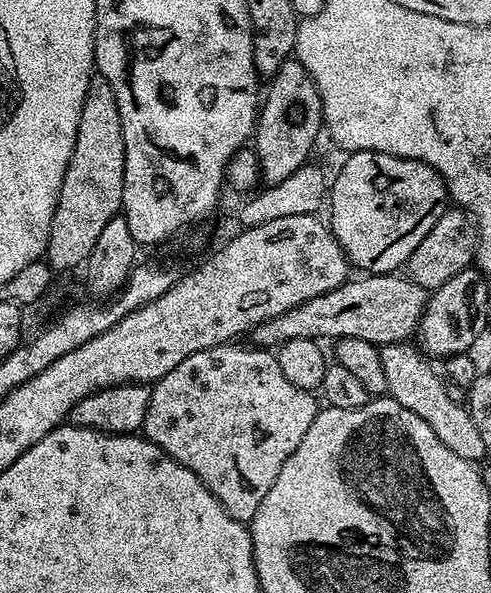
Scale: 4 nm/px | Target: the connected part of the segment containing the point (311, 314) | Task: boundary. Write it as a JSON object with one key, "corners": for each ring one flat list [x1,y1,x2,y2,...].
{"corners":[[399,272,393,274,364,273,362,276,355,277,342,282,337,288,333,288,321,296,313,296,313,300,309,300,273,320,265,320,261,325,250,331,250,341,260,348,278,348,284,346,289,340,356,338,357,340,369,340,373,345,380,347,414,339,421,316,427,307,428,291,423,290,421,284,413,284,411,278]]}

